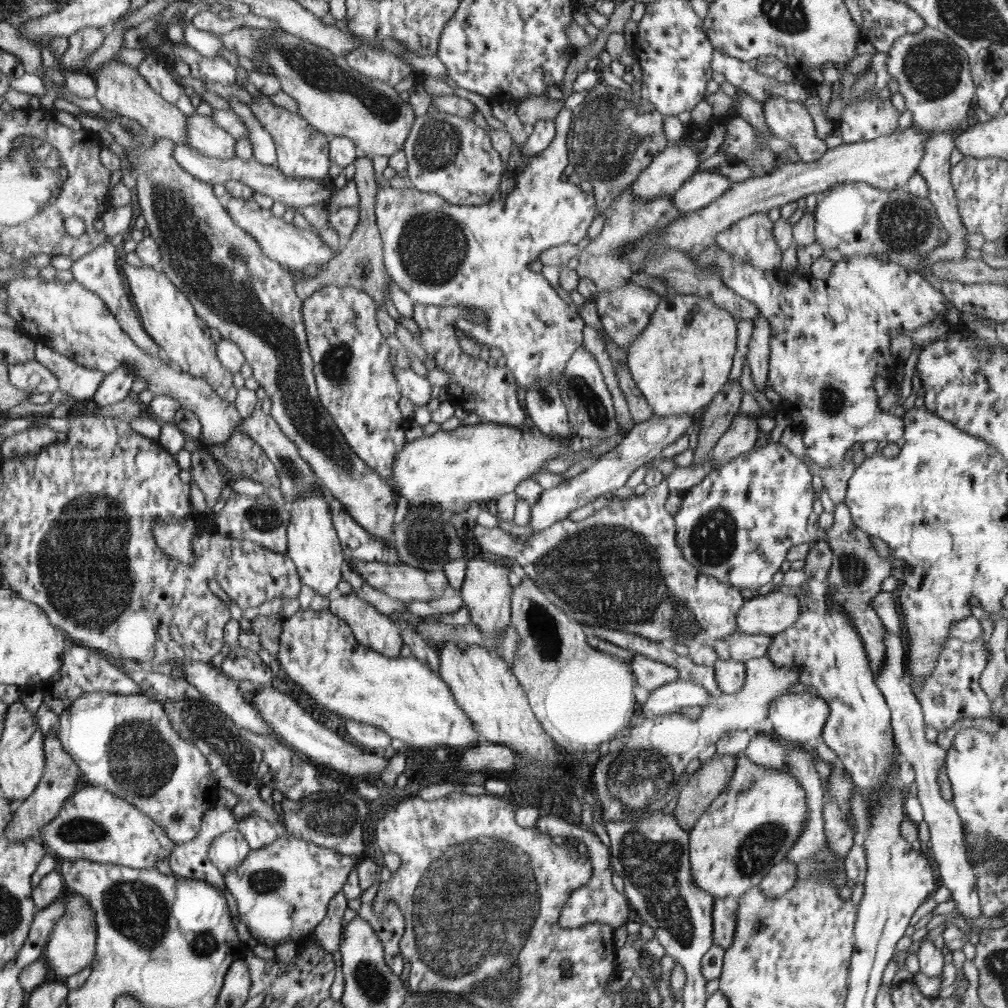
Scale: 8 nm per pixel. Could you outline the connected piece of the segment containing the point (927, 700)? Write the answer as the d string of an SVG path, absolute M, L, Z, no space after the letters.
M948 636L948 642L940 646L937 655L937 665L933 667L932 674L924 678L922 686L909 676L909 684L916 695L923 711L923 720L926 727L943 731L955 726L958 721L966 720L978 723L988 716L992 716L992 708L988 695L980 686L980 675L988 662L988 654L982 640L976 642L962 642L954 636Z

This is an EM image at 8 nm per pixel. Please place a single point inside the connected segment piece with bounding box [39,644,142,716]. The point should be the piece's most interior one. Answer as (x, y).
(83, 671)

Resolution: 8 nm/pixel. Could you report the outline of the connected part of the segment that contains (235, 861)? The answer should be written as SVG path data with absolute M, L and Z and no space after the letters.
M236 828L222 833L210 845L209 857L221 874L238 867L250 852L250 845Z

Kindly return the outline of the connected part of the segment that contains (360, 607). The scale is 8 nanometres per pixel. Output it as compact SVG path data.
M340 592L330 593L329 610L339 615L352 627L355 637L365 647L369 647L388 658L396 658L404 646L398 624L390 620L388 616L382 616L376 612L374 606L370 606L366 600L362 600L356 594L344 595Z

